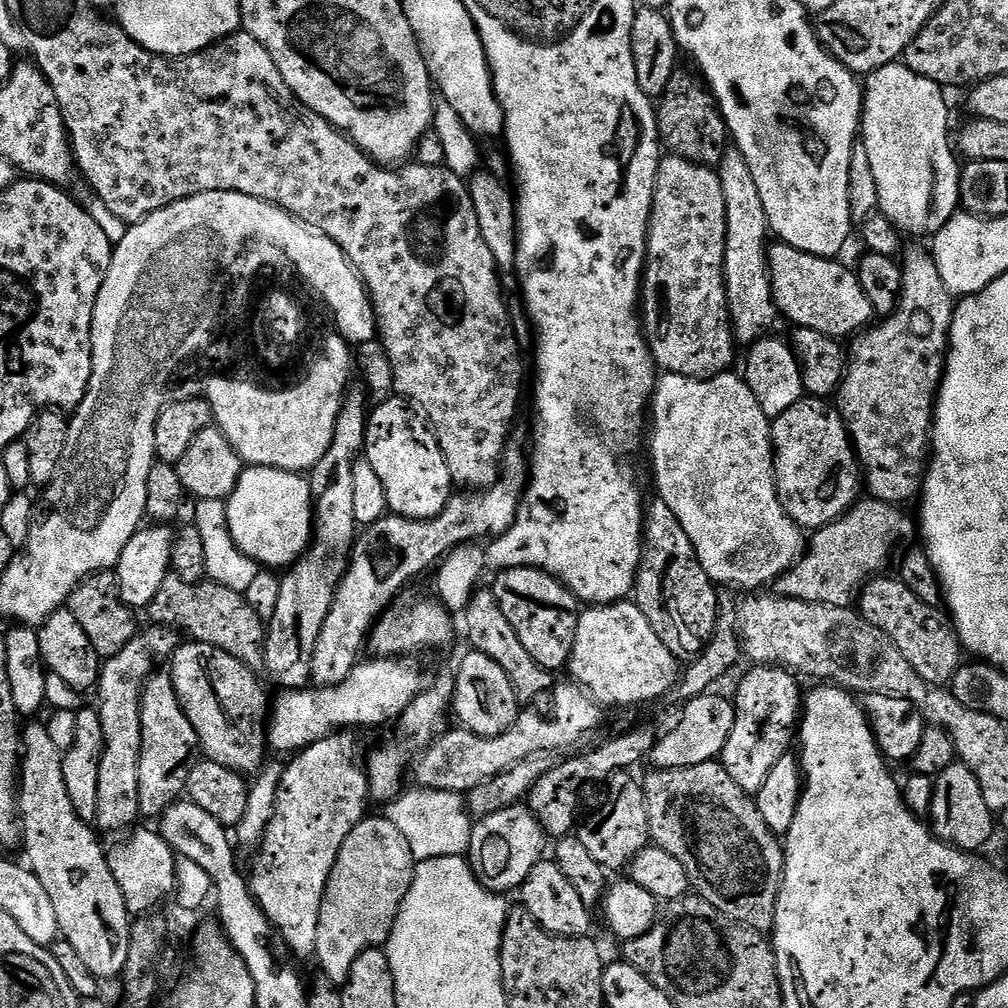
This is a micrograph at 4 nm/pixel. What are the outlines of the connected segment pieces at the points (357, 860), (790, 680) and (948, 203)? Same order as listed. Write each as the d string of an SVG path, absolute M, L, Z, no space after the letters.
M366 818L342 842L342 850L338 850L338 862L334 862L334 870L330 870L330 878L326 882L326 894L322 898L322 910L318 914L318 942L316 943L315 963L320 963L323 979L337 986L343 986L346 978L350 978L350 966L354 966L358 954L371 948L387 945L390 930L398 918L398 910L402 906L402 898L406 898L406 890L410 890L412 875L418 861L411 853L406 837L385 818L372 820Z
M775 665L750 668L740 680L734 695L735 722L720 753L720 763L730 778L748 795L760 792L762 783L789 751L803 709L804 694L799 679L787 669Z
M902 62L887 64L884 67L876 68L875 71L867 75L864 82L860 134L862 137L862 146L867 150L867 158L870 159L870 166L878 187L878 210L879 213L885 216L895 228L899 229L901 233L904 233L905 235L912 234L914 236L925 236L925 238L930 238L936 235L938 230L940 230L952 216L955 216L961 207L960 174L962 166L957 158L953 143L952 146L950 144L950 136L948 134L950 128L950 112L943 92L945 91L940 84L934 82L932 79L924 78L922 75L914 73L914 71L910 70Z

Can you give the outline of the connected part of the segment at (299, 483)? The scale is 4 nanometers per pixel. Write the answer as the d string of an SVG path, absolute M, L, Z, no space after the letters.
M245 467L226 503L234 542L265 569L287 569L308 551L314 539L312 492L303 475L277 468Z

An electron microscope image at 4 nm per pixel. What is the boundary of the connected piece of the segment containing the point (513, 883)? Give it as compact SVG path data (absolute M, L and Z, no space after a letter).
M519 803L489 816L479 817L473 823L466 859L486 891L497 894L515 893L526 882L530 870L534 870L534 866L545 859L544 840L546 841L546 833L538 818L534 818L527 806Z

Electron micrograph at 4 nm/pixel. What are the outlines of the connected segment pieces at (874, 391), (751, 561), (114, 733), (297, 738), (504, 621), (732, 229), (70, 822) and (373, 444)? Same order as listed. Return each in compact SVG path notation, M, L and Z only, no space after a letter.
M905 247L902 252L902 267L904 270L904 289L900 295L900 306L891 316L881 319L875 326L859 333L851 341L846 352L846 367L844 370L844 380L840 384L840 391L834 397L835 407L840 410L840 417L844 419L844 425L848 427L848 435L852 437L852 447L856 450L856 459L860 462L862 469L862 484L867 495L874 500L881 500L887 504L897 506L907 505L907 500L915 501L921 495L924 487L924 474L930 459L930 441L932 438L932 421L934 419L934 409L936 398L940 390L940 382L944 379L944 370L948 366L948 350L950 347L950 337L952 334L952 314L954 311L954 297L950 290L946 290L946 282L942 282L942 274L938 270L935 258L931 251L924 248Z
M726 371L721 376L711 376L708 380L695 380L685 376L674 376L664 374L656 381L655 391L650 397L650 420L652 416L652 437L648 440L648 448L652 451L652 472L656 475L656 488L658 498L674 510L674 518L686 530L686 538L696 551L697 562L706 570L706 574L712 579L713 585L733 584L736 588L752 588L748 590L760 590L763 584L779 581L789 568L795 565L796 561L804 555L806 551L806 536L799 526L788 517L782 502L776 493L776 471L772 457L774 449L772 447L772 425L770 419L763 413L762 406L758 404L757 398L750 390L745 379L739 375L732 376L731 371Z
M148 626L145 632L144 629L137 631L136 637L122 646L118 654L103 661L98 681L98 711L102 718L104 749L98 766L98 814L95 822L101 833L127 833L141 819L138 806L138 766L142 750L140 695L144 693L144 684L149 676L157 671L156 663L159 660L171 661L172 655L180 649L180 636L181 633L174 628Z
M368 658L363 662L356 665L354 670L350 670L350 678L346 678L346 682L342 682L337 686L337 688L317 688L315 686L309 686L307 688L294 688L291 690L284 690L279 693L280 697L276 700L276 705L271 705L270 708L270 719L267 721L268 724L268 740L266 736L266 744L269 749L272 748L276 752L288 752L287 754L295 754L301 752L306 746L310 746L314 742L318 742L322 738L331 736L332 733L341 730L361 730L360 728L372 728L375 724L388 724L391 722L399 721L402 713L406 710L406 706L410 702L414 702L414 698L418 698L421 692L424 691L426 687L426 679L424 680L424 672L415 664L415 659L412 658Z
M491 587L480 588L473 596L471 593L470 599L463 609L463 616L464 628L468 631L471 647L475 651L486 654L486 658L494 658L494 662L498 662L498 666L502 666L502 670L506 670L506 676L510 678L521 701L539 701L536 699L540 695L543 697L553 687L553 673L549 669L538 666L538 662L534 662L534 658L530 658L526 646L522 646L522 642L518 642L518 634L514 634L514 626L510 626L510 618L506 618L506 614L502 614L502 606Z
M735 146L729 147L718 165L722 192L726 194L726 254L724 255L724 285L728 295L728 314L732 318L732 330L741 345L751 346L757 340L767 337L771 326L778 320L776 302L772 293L772 279L768 273L768 249L770 247L770 229L766 218L766 206L762 206L762 194L754 183L754 174L746 166L746 158Z
M43 723L32 724L29 728L25 727L22 732L22 759L18 769L18 819L20 821L20 834L22 837L22 849L24 848L23 859L26 861L28 871L33 872L38 878L38 882L42 882L42 890L46 890L47 897L50 898L51 905L54 906L54 915L58 918L58 926L60 927L60 936L66 942L70 942L70 946L74 946L75 952L82 958L82 962L86 962L86 967L90 969L90 974L94 974L97 981L112 980L123 977L124 967L126 966L126 958L130 954L130 938L132 937L133 921L126 910L126 902L122 890L118 890L118 882L114 882L114 874L108 865L106 848L100 845L101 837L98 835L97 829L93 825L82 822L82 818L78 818L78 814L74 814L74 805L70 802L70 793L66 791L66 778L62 778L62 762L63 755L58 750L58 746L54 746L53 740L50 739L47 727Z
M403 398L381 400L371 409L363 455L370 462L370 466L374 466L378 479L386 489L388 511L393 516L402 516L406 520L433 520L454 494L452 475L446 466L440 444L436 441L436 433L426 423L425 417Z

